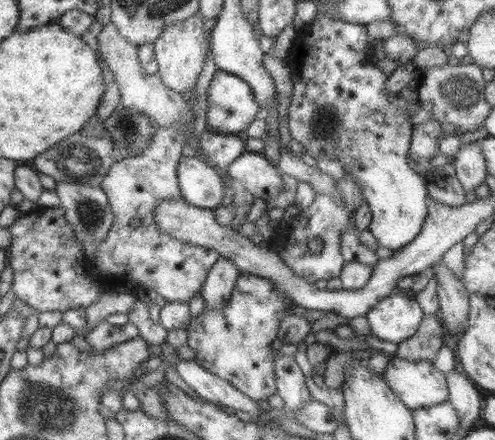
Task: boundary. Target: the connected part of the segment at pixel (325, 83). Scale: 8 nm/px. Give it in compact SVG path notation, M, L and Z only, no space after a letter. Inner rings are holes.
M318 11L311 22L301 27L301 33L294 38L284 58L286 66L290 67L292 86L287 107L287 124L291 139L295 139L303 147L303 152L315 159L336 159L343 172L353 175L371 213L371 222L367 229L377 241L377 246L395 251L409 244L421 230L421 224L427 216L425 208L429 196L423 177L407 165L412 127L406 104L397 94L385 92L384 82L387 76L372 61L370 39L365 32L365 26L329 18Z

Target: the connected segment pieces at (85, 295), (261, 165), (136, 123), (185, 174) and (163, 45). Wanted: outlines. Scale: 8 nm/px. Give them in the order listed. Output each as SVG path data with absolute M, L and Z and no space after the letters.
M36 208L23 213L13 226L9 226L14 242L9 248L9 266L14 271L12 290L21 300L41 313L89 306L103 292L100 283L86 275L75 273L75 262L83 256L83 245L75 239L73 225L67 221L65 209Z
M243 151L229 164L226 173L254 198L268 202L271 202L283 187L281 173L260 152Z
M121 106L115 107L102 123L103 136L111 139L113 148L123 148L130 157L141 154L156 132L146 115Z
M181 157L176 175L181 196L187 204L211 210L221 206L227 182L201 158Z
M196 13L181 22L173 22L163 28L163 32L153 42L153 52L158 64L158 71L161 82L170 88L184 95L193 86L201 67L204 64L207 50L207 40L203 35L203 19Z

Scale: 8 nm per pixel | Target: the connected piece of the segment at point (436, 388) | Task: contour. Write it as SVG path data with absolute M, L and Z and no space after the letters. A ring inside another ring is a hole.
M391 356L382 374L389 391L412 412L448 401L446 377L427 360L409 362Z

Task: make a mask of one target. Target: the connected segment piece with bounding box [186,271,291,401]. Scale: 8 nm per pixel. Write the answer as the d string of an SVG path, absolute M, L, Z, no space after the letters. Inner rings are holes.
M238 271L235 286L225 306L209 310L204 306L200 315L189 322L186 328L186 346L195 353L195 362L210 374L229 382L231 386L253 401L267 401L276 394L276 377L271 343L281 319L291 308L283 306L277 289L267 279Z

